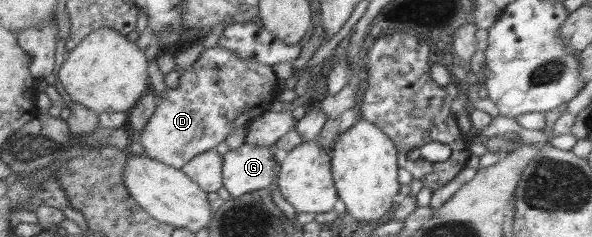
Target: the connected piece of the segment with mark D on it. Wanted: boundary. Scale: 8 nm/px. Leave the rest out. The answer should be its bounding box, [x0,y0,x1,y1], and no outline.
[137,45,278,170]

